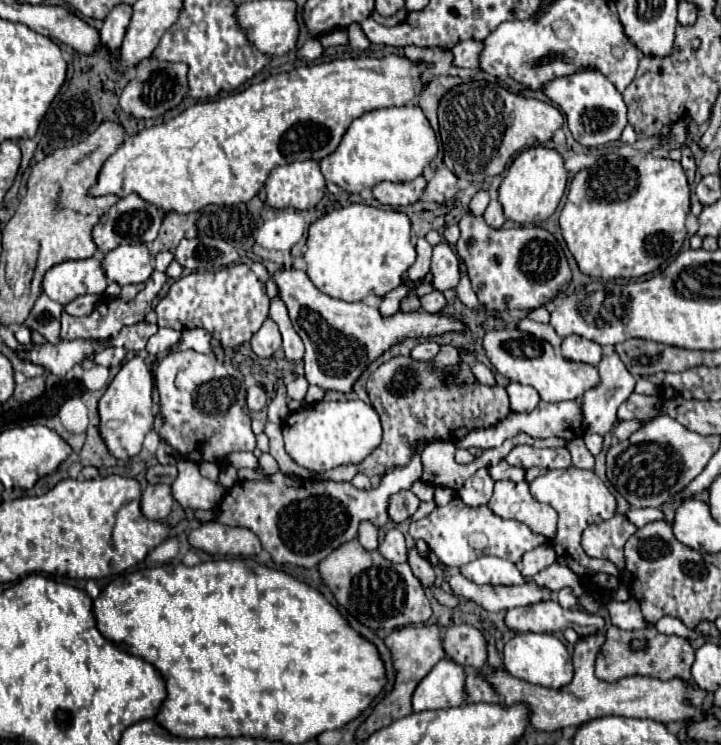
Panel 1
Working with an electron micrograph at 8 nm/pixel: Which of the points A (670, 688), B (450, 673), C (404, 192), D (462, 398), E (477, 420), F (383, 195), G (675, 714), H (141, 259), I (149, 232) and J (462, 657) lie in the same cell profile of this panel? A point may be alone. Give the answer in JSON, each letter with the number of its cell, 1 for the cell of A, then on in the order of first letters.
{"A":1,"B":2,"C":3,"D":4,"E":4,"F":3,"G":1,"H":5,"I":6,"J":7}

